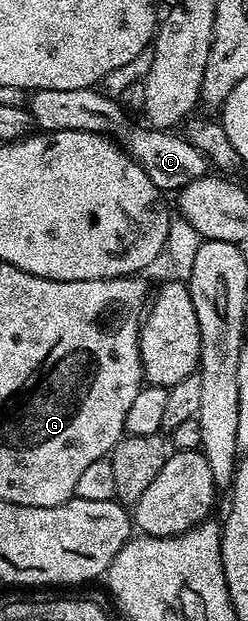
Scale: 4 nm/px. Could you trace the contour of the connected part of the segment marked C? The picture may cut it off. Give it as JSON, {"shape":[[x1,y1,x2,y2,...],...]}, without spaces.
{"shape":[[53,88,37,89,30,94,31,102,25,108,44,132,57,130,79,130,86,133,102,133,110,137,120,148,145,171,153,185,165,193,179,191,195,178,208,174,211,164,188,140,172,130,153,129,134,123,126,108,112,96,96,88,74,88,72,91,57,91]]}

